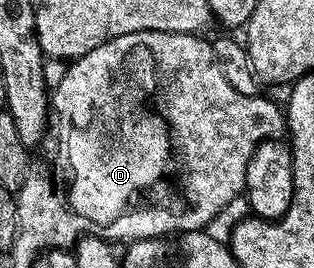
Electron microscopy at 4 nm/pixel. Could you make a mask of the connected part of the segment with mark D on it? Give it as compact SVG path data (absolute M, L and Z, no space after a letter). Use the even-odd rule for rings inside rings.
M137 31L136 33L124 33L124 37L112 37L112 41L104 41L104 45L100 45L96 49L92 49L92 53L82 55L77 61L71 62L64 79L52 91L52 115L58 119L58 147L62 150L62 159L66 162L66 167L70 170L70 195L68 191L68 206L79 219L90 223L95 232L101 234L102 238L107 241L115 241L114 239L126 239L125 241L133 241L136 239L148 239L151 237L167 237L173 231L177 233L185 233L188 231L200 231L209 228L212 217L216 217L216 213L220 213L220 209L224 209L224 205L228 205L228 201L239 198L246 189L246 166L252 157L254 150L265 141L265 139L277 139L286 131L286 117L281 106L278 107L270 99L262 99L261 94L245 95L244 93L236 93L236 89L232 89L232 85L228 85L228 80L224 78L224 73L220 73L220 65L218 58L214 56L214 44L208 38L201 34L185 35L184 33L168 33L167 31Z

